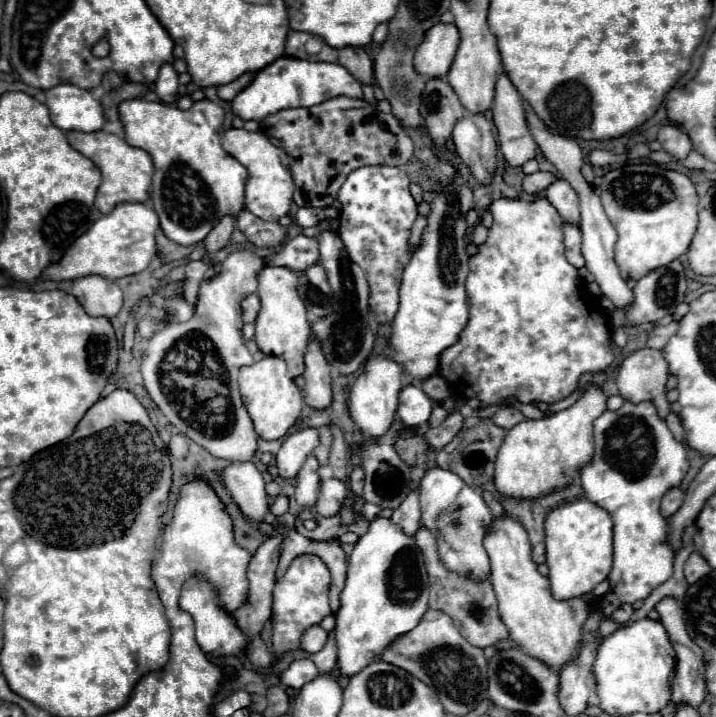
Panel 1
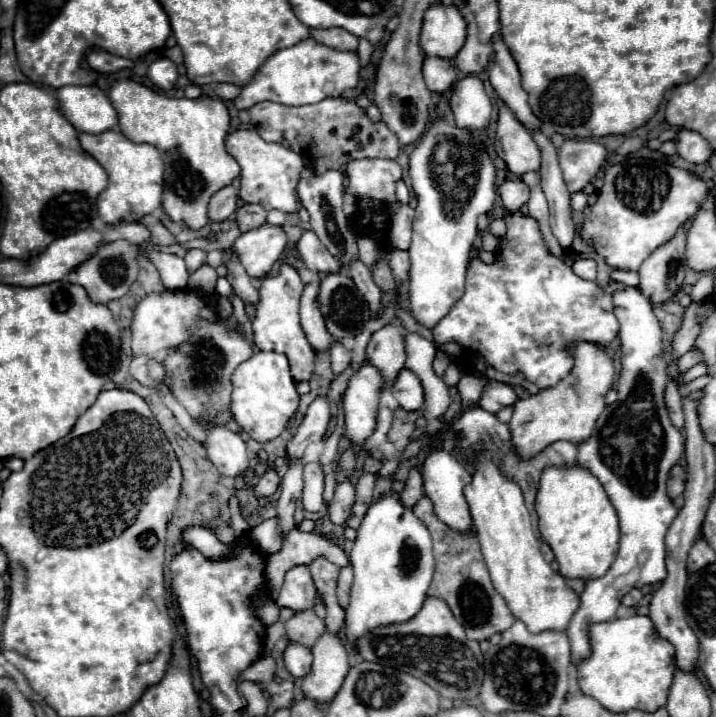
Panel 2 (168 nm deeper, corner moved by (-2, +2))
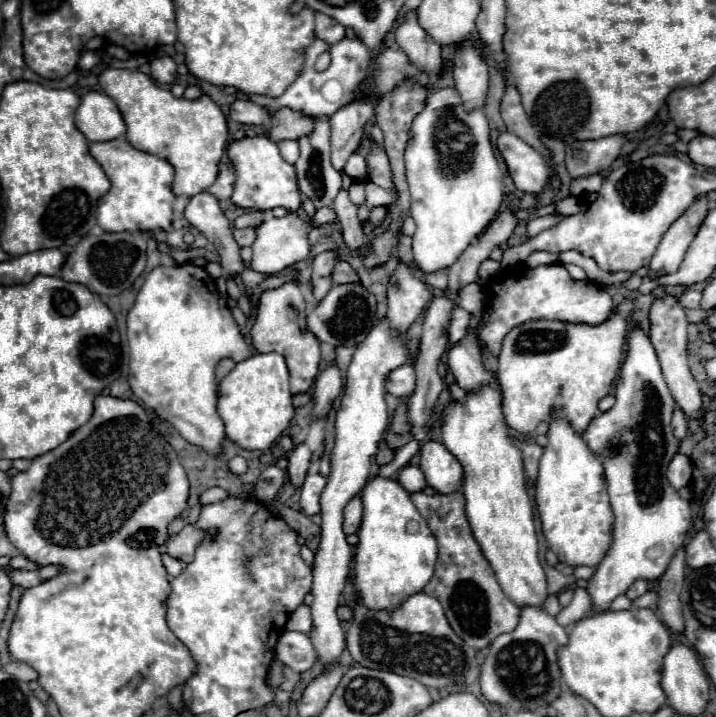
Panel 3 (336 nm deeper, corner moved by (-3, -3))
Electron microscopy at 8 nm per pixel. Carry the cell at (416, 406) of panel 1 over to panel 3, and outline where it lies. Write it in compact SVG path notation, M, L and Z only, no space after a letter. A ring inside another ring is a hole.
M405 363L389 373L387 377L387 391L393 397L411 397L411 391L415 391L415 369L413 365Z

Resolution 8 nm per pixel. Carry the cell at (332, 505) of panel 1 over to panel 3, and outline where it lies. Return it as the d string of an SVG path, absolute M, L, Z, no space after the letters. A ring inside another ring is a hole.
M353 497L347 507L343 509L343 531L349 535L349 533L357 533L359 529L359 523L361 523L361 515L363 515L363 503L361 503L361 497Z

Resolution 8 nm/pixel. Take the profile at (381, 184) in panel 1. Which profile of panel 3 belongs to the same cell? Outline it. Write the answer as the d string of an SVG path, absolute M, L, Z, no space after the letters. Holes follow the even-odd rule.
M353 153L343 169L343 173L347 173L353 181L367 181L369 179L369 167L365 157L361 157L359 153Z

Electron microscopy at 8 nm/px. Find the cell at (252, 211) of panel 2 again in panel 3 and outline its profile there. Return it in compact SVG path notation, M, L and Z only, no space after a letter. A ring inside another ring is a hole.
M255 227L235 229L235 231L233 231L233 235L235 235L235 241L239 243L239 247L245 247L245 245L253 245L253 241L255 241Z

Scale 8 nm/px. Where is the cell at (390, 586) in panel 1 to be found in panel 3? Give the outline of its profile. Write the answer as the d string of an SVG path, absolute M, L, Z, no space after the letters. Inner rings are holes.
M375 477L367 483L361 499L365 511L353 557L353 589L367 609L395 611L429 583L437 563L437 541L411 503L409 493L397 481Z

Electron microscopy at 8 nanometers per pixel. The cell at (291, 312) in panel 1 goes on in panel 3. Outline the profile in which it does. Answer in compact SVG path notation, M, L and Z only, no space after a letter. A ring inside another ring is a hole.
M287 281L277 289L267 289L259 297L259 313L251 329L251 345L259 353L281 353L287 361L291 375L291 393L305 393L319 373L319 339L307 331L307 305L295 281Z

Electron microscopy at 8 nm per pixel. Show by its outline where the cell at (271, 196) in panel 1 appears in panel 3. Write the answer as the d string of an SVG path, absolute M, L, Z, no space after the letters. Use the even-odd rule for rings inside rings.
M255 135L255 137L243 137L239 141L233 141L227 151L233 167L235 167L235 191L231 201L237 207L245 209L275 209L283 207L287 211L297 211L301 207L301 193L297 189L297 175L295 167L289 165L281 153L277 143L273 143L267 135Z

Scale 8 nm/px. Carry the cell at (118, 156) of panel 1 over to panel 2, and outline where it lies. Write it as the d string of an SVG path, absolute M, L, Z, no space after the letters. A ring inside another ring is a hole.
M106 130L102 134L80 134L80 144L108 172L108 188L98 196L98 216L106 224L138 220L162 206L164 160L156 146L134 144L118 130Z

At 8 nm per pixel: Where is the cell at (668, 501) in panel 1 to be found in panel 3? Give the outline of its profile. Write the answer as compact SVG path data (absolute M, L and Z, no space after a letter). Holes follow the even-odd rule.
M677 453L677 455L673 457L673 461L669 463L669 469L667 469L667 481L671 483L671 487L681 489L681 487L689 485L691 475L693 475L693 465L691 465L689 457Z

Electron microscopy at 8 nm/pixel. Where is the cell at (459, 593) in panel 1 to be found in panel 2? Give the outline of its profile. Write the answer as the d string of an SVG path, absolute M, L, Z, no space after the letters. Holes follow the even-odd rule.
M422 496L414 504L412 510L418 518L422 518L422 522L426 522L426 526L432 534L432 540L434 540L436 572L434 572L432 584L428 588L428 596L442 598L450 606L454 618L464 626L466 636L470 640L478 640L478 642L488 640L492 634L508 630L516 618L512 616L504 598L492 586L476 534L474 532L456 532L450 526L446 526L444 522L440 522L434 514L434 506L428 496Z

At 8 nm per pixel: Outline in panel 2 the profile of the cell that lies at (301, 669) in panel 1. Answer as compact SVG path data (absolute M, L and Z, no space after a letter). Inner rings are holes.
M286 642L286 650L284 650L284 664L286 670L294 676L294 678L302 678L310 672L312 666L312 654L310 648L300 644L300 642Z

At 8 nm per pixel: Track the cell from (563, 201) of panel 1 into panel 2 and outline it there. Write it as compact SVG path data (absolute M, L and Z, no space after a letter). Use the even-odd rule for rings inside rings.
M564 140L558 154L564 182L574 194L596 176L606 158L606 148L592 140Z

